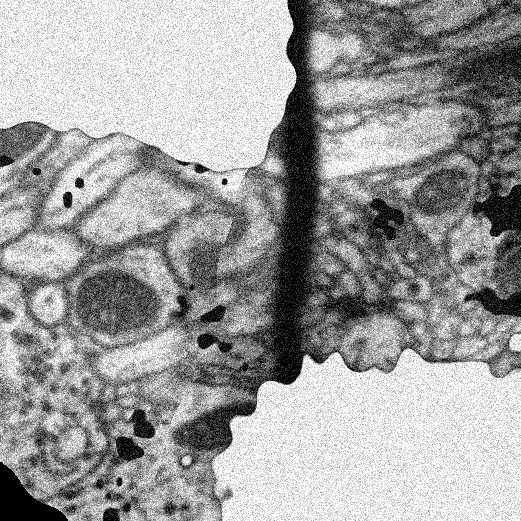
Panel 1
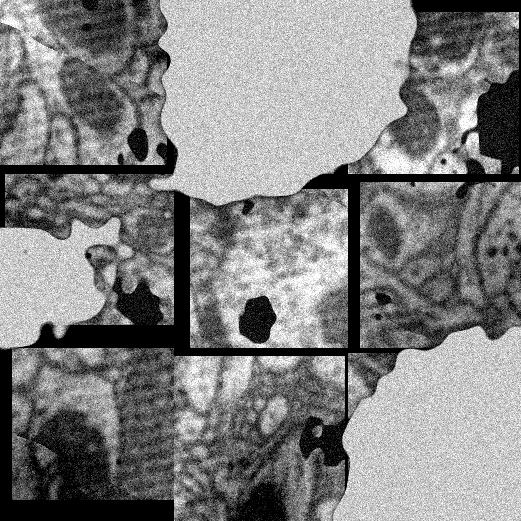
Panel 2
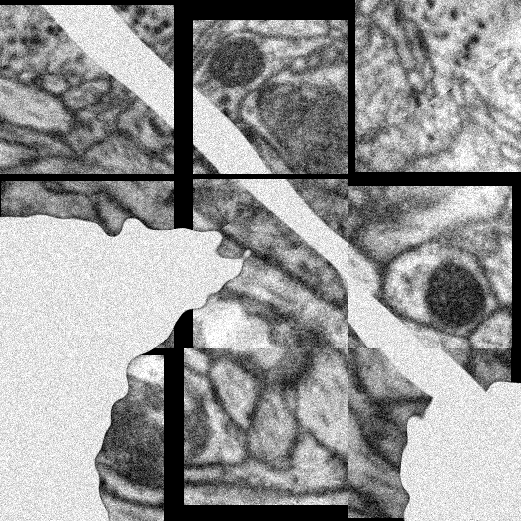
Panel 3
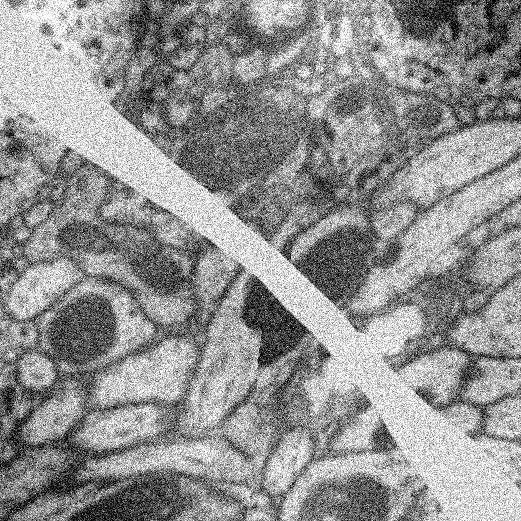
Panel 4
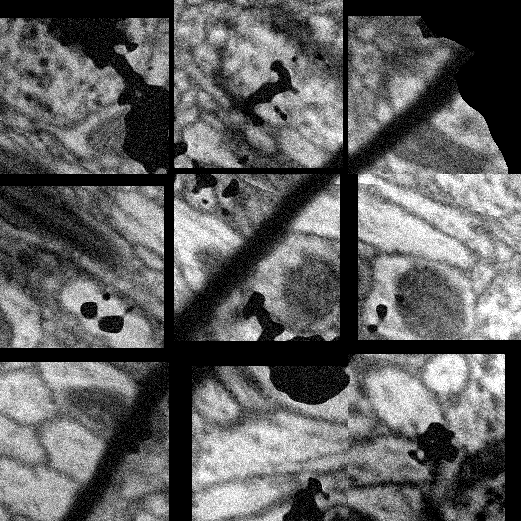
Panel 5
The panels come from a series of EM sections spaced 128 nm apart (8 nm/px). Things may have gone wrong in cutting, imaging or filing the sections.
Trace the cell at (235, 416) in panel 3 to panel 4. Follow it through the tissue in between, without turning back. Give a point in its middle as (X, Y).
(297, 449)

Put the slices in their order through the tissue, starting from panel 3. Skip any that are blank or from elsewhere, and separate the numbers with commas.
3, 4, 1, 5, 2

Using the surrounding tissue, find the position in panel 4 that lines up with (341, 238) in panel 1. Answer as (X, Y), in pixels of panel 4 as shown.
(326, 144)

